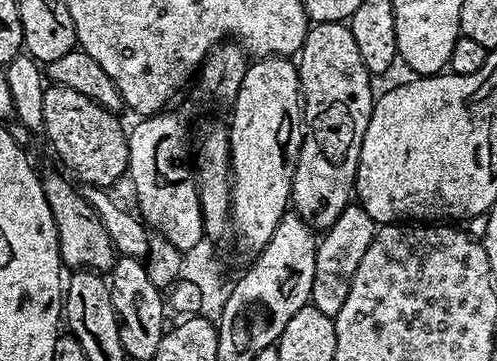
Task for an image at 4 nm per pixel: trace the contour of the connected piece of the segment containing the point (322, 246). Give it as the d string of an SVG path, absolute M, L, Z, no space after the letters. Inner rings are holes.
M353 202L346 210L342 210L342 214L338 214L336 221L319 237L314 258L311 307L322 310L322 314L333 318L338 310L342 310L342 302L346 302L346 294L350 294L354 270L358 270L358 262L362 262L362 254L366 254L366 246L370 246L377 227L370 214L366 214L359 203Z

